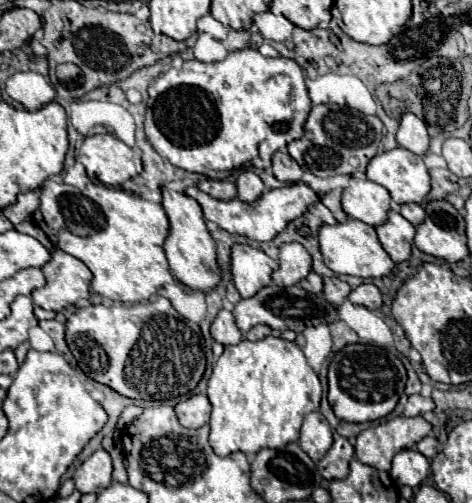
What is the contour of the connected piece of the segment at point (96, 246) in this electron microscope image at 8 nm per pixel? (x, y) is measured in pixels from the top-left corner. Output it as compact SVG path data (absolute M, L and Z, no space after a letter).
M46 180L40 190L40 208L36 212L36 218L42 216L42 222L50 232L56 236L56 244L66 254L82 260L90 272L94 274L94 292L108 300L122 300L126 304L136 304L142 300L152 298L164 284L174 282L174 276L170 274L170 266L164 254L164 240L170 230L168 216L160 204L148 202L140 196L128 194L122 188L110 188L104 184L88 184L84 190L68 186L64 182Z

